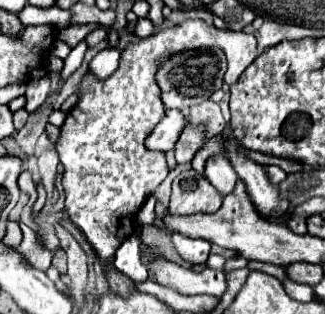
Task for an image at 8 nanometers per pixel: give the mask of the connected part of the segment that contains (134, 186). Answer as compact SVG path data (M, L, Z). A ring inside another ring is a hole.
M186 20L142 40L134 36L120 56L118 70L108 80L96 80L92 74L84 76L78 104L68 112L68 118L60 128L56 150L60 162L66 166L62 178L66 190L66 212L98 252L110 290L116 294L132 294L136 288L128 276L114 268L114 252L134 232L134 214L142 208L146 196L152 194L168 176L164 154L150 152L144 146L150 130L164 118L164 106L158 98L158 84L154 78L158 64L172 52L202 46L218 46L226 52L228 70L223 78L226 84L234 84L258 56L254 34L218 30L202 20Z

